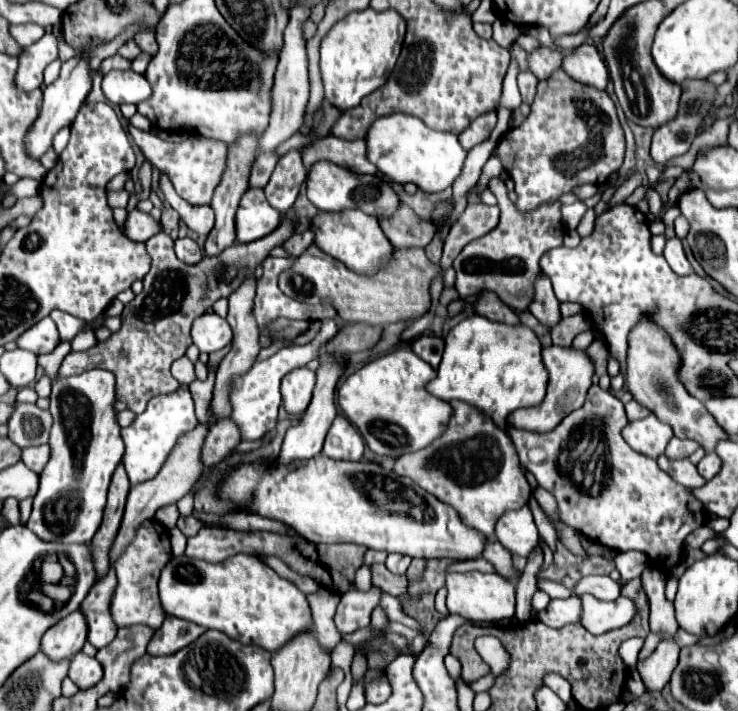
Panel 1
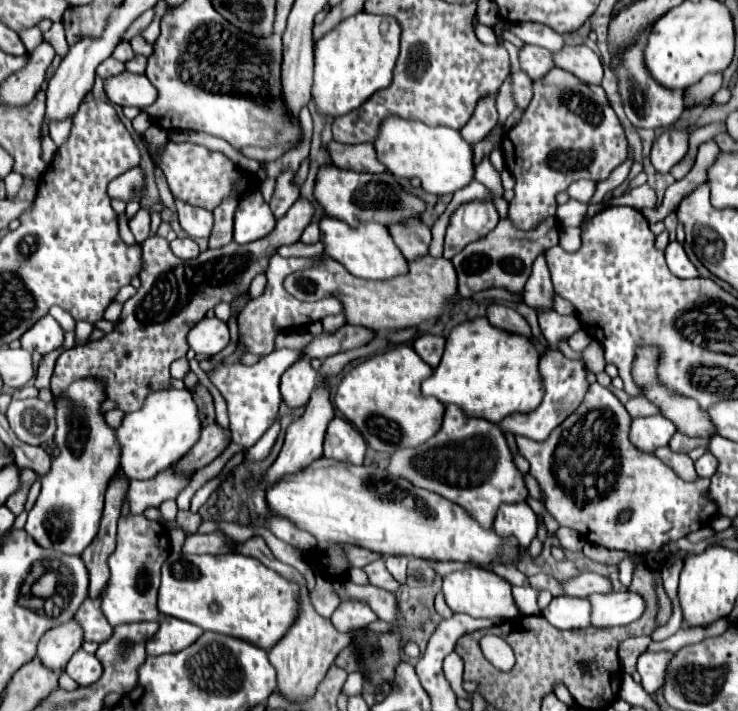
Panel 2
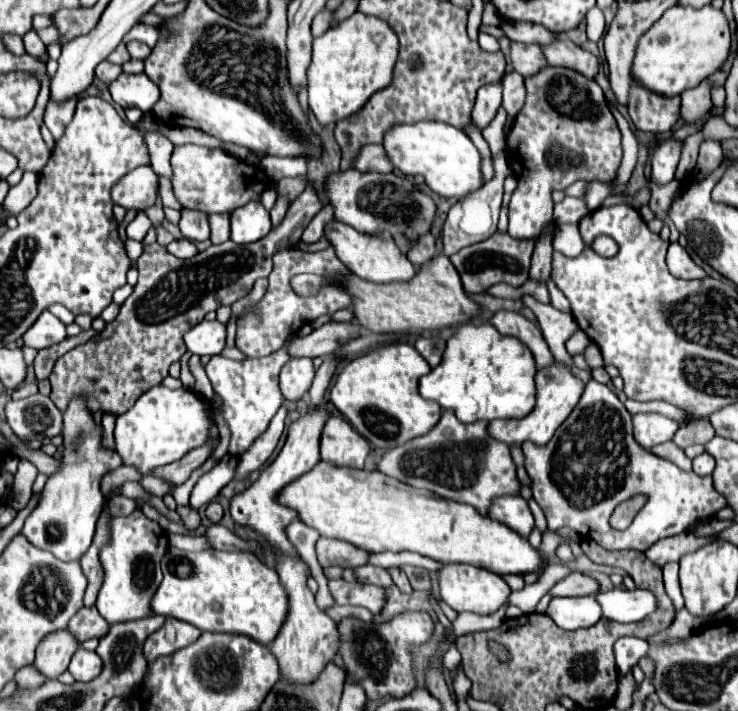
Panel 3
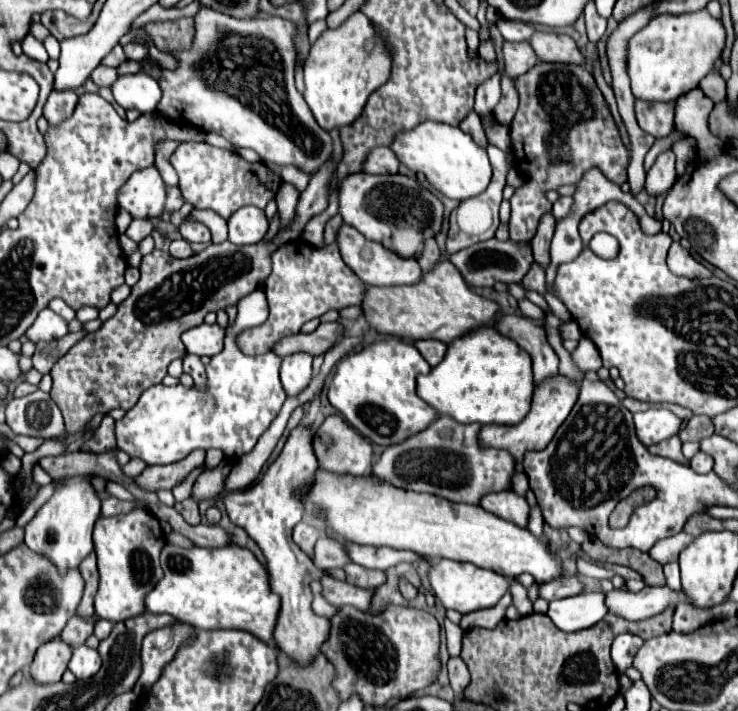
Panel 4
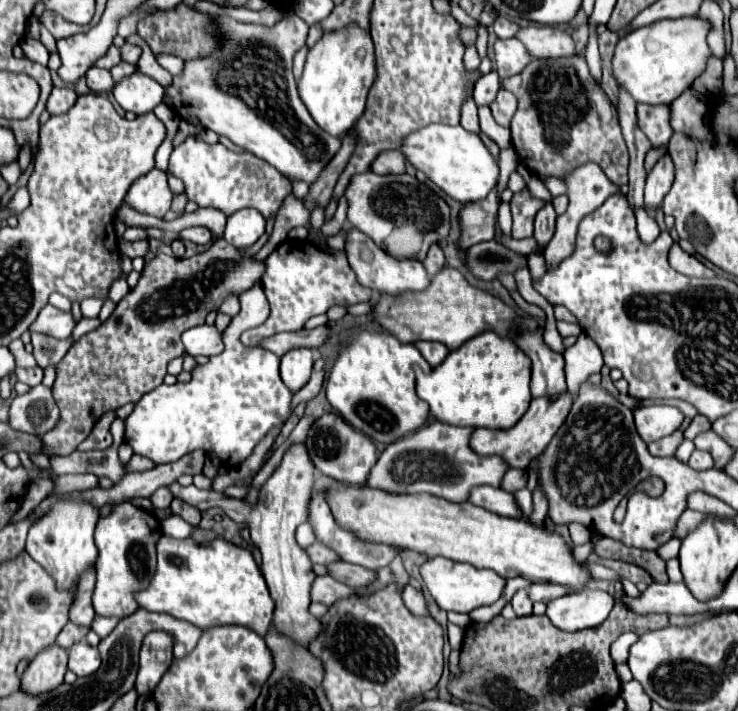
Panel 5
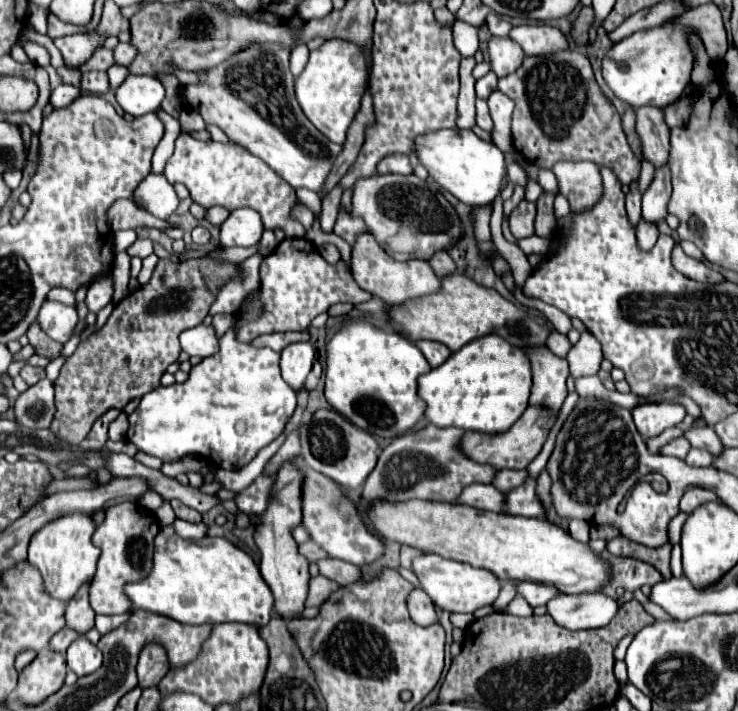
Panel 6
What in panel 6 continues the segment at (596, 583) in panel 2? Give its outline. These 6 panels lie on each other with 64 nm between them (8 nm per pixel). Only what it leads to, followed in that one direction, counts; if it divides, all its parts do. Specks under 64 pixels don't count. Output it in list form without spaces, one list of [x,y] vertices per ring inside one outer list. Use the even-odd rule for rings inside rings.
[[[518,582],[516,584],[516,594],[520,594],[532,608],[534,606],[542,606],[546,604],[550,598],[554,598],[558,594],[558,590],[554,586],[546,586],[546,584],[536,584],[536,582]]]

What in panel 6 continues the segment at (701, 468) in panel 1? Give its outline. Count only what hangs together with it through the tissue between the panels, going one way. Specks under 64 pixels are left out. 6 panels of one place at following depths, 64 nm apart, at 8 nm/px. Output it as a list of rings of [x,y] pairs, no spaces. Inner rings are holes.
[[[690,448],[686,456],[688,466],[710,466],[712,464],[712,454],[704,448]]]

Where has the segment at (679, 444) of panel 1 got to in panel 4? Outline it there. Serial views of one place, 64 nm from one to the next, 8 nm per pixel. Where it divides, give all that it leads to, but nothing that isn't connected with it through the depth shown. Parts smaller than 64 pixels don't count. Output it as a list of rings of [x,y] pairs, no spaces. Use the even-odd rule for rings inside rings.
[[[692,416],[690,422],[678,432],[682,442],[698,442],[710,434],[714,434],[714,426],[708,416]]]

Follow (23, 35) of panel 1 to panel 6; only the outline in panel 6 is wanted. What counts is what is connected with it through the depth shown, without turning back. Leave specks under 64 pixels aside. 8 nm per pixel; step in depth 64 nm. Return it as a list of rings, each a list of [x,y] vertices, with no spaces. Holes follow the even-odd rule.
[[[26,42],[24,44],[24,50],[28,54],[28,58],[38,64],[38,66],[48,66],[48,50],[44,46],[38,46],[34,42]]]

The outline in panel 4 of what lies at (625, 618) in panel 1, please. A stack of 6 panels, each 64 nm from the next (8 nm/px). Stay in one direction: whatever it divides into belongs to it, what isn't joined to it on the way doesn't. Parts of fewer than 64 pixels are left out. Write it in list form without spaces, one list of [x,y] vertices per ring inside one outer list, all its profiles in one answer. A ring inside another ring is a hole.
[[[646,586],[644,590],[632,594],[628,590],[612,590],[606,594],[608,610],[628,618],[628,620],[644,620],[664,612],[668,606],[676,608],[680,604],[692,604],[686,598],[684,590],[672,590],[668,586]]]

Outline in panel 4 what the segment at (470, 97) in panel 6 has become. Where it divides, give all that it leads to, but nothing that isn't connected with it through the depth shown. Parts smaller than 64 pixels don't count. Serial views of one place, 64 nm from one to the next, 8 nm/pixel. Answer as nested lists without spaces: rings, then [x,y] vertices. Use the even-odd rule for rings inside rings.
[[[466,30],[466,44],[468,44],[468,56],[472,60],[476,60],[478,58],[478,46],[480,46],[476,30]],[[470,110],[468,112],[468,116],[460,122],[460,128],[464,130],[464,132],[468,132],[480,146],[486,146],[486,134],[484,134],[484,130],[482,130],[482,124],[480,124],[480,116],[474,112],[474,110]]]

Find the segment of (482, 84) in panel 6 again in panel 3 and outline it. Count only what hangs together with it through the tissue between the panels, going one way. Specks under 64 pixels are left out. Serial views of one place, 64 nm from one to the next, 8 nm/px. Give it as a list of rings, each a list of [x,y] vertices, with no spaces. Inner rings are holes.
[[[500,82],[482,86],[478,90],[476,104],[474,104],[474,110],[472,110],[474,124],[478,128],[484,128],[496,116],[500,104],[502,104],[502,86],[500,86]]]

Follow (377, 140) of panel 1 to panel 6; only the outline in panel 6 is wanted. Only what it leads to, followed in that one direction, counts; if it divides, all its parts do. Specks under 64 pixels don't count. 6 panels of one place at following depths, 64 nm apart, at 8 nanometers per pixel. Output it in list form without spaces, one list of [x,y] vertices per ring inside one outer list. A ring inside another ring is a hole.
[[[450,128],[420,136],[416,138],[416,154],[420,164],[428,168],[430,176],[468,206],[488,206],[502,190],[506,176],[504,154],[492,142],[480,140],[472,130]]]

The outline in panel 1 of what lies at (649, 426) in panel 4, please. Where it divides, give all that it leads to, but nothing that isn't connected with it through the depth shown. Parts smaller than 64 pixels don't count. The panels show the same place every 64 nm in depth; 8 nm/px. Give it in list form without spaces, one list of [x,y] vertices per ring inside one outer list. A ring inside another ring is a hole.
[[[650,414],[642,420],[630,422],[622,430],[622,436],[632,448],[636,448],[636,452],[646,454],[650,458],[658,458],[666,450],[666,444],[674,436],[674,432],[666,422]]]

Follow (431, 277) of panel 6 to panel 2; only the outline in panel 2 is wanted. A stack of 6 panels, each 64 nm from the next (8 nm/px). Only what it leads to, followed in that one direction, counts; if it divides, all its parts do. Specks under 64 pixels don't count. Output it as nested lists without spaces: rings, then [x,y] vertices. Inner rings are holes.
[[[326,216],[320,220],[320,232],[322,232],[322,242],[326,246],[326,254],[330,254],[336,262],[340,262],[344,268],[350,270],[350,274],[358,278],[388,280],[394,276],[408,274],[408,260],[404,258],[400,248],[394,244],[388,228],[382,224],[366,222],[366,224],[360,224],[358,228],[352,228],[346,222]]]

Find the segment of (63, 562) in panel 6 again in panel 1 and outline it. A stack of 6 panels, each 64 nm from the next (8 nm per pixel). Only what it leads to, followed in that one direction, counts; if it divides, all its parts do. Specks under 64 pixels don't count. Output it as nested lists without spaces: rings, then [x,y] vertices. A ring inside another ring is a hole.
[[[60,342],[58,348],[46,356],[38,356],[38,364],[52,378],[50,394],[50,414],[54,418],[50,432],[50,462],[40,474],[40,488],[34,496],[34,508],[26,526],[44,542],[64,542],[64,544],[88,544],[102,522],[102,510],[106,504],[106,492],[110,478],[124,454],[124,442],[120,438],[120,426],[116,424],[114,402],[114,376],[106,370],[90,370],[80,376],[56,380],[62,358],[70,352],[70,342]]]

